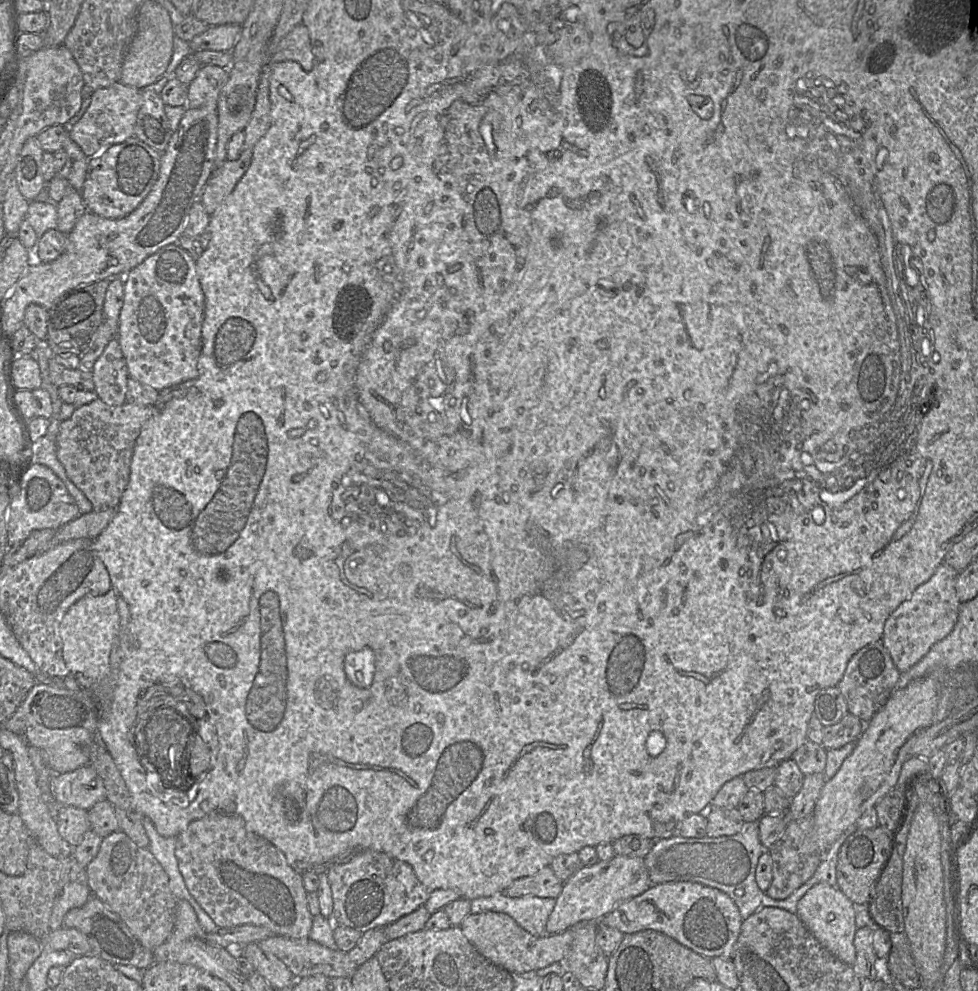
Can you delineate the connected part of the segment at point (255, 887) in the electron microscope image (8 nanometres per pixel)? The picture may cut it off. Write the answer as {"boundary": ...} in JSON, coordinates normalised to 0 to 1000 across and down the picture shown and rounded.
{"boundary":[[[214,822],[195,828],[191,836],[180,844],[179,864],[182,876],[188,886],[193,901],[206,916],[216,925],[224,936],[238,936],[245,933],[257,932],[275,937],[279,943],[298,948],[313,948],[320,932],[320,924],[316,920],[314,899],[311,896],[310,885],[294,872],[290,861],[271,846],[263,843],[253,836],[249,826],[244,822]]]}

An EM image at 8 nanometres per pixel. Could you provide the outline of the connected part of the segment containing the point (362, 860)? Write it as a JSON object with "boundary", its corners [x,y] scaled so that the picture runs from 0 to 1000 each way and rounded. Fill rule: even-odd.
{"boundary":[[[373,858],[357,869],[338,875],[334,883],[339,900],[342,932],[362,936],[370,942],[381,936],[395,935],[421,921],[435,912],[441,901],[428,889],[418,872],[381,858]]]}

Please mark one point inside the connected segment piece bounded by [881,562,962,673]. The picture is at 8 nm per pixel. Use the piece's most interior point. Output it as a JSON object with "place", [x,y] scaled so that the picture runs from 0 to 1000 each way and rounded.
{"place":[950,621]}

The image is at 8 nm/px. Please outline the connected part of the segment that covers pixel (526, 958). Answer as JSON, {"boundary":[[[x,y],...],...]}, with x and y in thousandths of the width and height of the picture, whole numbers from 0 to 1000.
{"boundary":[[[505,919],[481,921],[471,930],[470,936],[494,966],[522,983],[531,984],[578,969],[586,951],[586,940],[583,937],[570,942],[547,946],[530,933],[520,923]]]}

